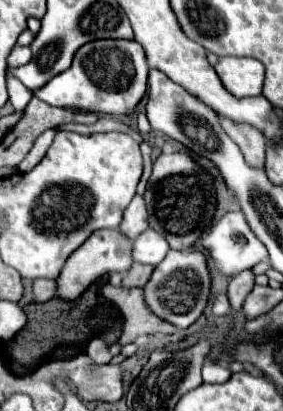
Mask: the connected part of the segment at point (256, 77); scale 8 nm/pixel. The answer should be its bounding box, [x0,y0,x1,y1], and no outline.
[216,57,264,97]

